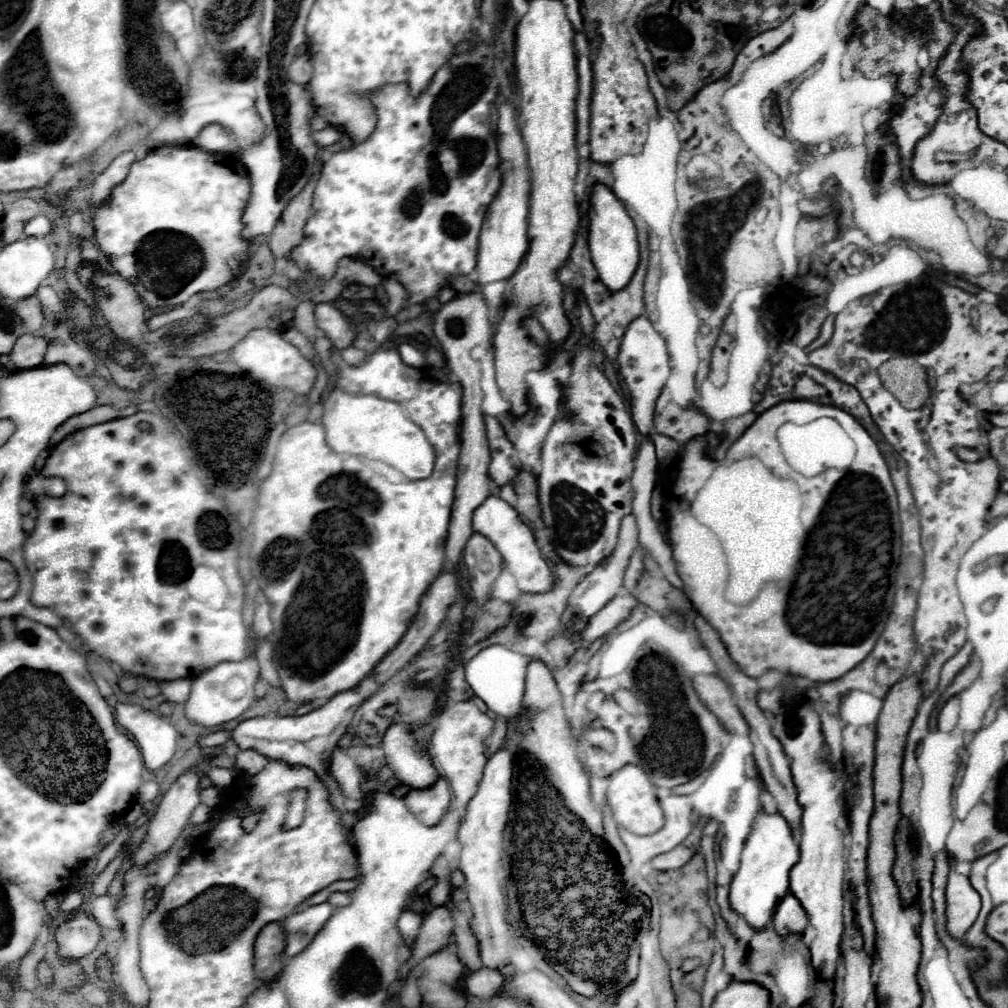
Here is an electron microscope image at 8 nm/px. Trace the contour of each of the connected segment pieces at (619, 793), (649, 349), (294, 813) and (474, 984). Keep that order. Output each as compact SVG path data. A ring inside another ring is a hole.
M626 764L610 776L608 806L612 808L614 820L632 834L652 834L664 826L664 814L654 794L654 784L650 782L648 774L636 764Z
M640 316L636 318L624 338L622 338L622 346L620 346L620 352L618 352L618 364L620 364L620 376L624 378L630 394L632 394L632 420L638 428L638 432L648 438L654 430L654 422L652 422L652 416L654 416L654 402L656 398L660 396L666 380L668 380L668 374L670 374L670 366L668 366L668 352L666 352L666 344L664 340L660 338L660 334L652 328L650 320L646 316Z
M298 788L290 796L290 806L288 806L288 816L284 820L284 830L298 828L304 820L304 810L306 810L306 796L308 792L304 788Z
M480 968L476 972L470 972L464 976L462 980L464 984L464 992L468 996L476 996L476 998L490 998L496 992L502 990L504 984L504 976L496 970L490 968Z

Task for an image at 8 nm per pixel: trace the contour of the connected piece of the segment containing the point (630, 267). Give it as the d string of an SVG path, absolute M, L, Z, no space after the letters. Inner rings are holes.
M594 184L590 194L590 234L588 234L588 246L592 254L592 262L600 274L600 280L610 290L624 288L640 260L638 254L638 240L636 240L636 226L632 218L626 214L624 204L616 200L616 194L606 184Z

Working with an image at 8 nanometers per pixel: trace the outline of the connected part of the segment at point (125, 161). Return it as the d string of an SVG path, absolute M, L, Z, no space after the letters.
M124 152L120 154L94 182L94 188L92 188L92 204L102 204L104 200L108 200L110 196L110 190L120 184L128 170L130 170L130 164L134 162L134 152Z

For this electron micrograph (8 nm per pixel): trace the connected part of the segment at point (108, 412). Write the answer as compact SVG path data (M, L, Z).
M96 406L80 416L72 416L70 420L66 420L52 436L50 440L50 446L56 446L60 440L64 440L68 434L76 432L76 430L82 430L82 428L88 428L88 426L94 426L94 424L102 424L102 422L110 422L114 418L118 418L118 410L114 406Z

